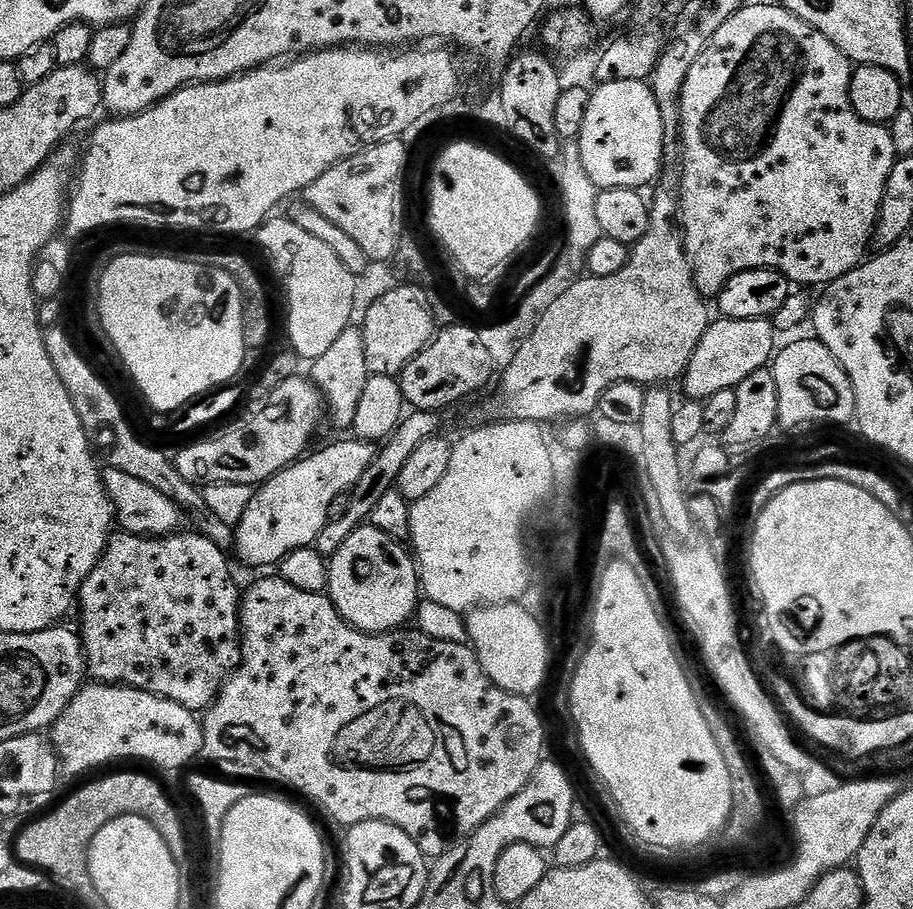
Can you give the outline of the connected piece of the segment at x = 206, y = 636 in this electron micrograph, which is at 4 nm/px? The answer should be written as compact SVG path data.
M195 530L170 536L113 535L104 557L84 579L78 597L78 635L84 646L87 675L102 684L123 684L173 700L197 714L211 708L225 680L241 665L242 588L236 585L227 559L222 549Z

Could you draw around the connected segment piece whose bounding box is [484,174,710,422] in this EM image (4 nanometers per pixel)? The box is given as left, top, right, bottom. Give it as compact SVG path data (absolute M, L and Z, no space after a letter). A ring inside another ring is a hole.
M668 174L661 175L658 184L657 192L650 196L650 226L631 249L626 266L610 278L585 275L571 284L558 302L548 307L531 334L521 342L507 368L503 369L500 389L484 408L488 418L496 422L564 422L569 418L588 418L591 412L593 415L599 409L602 394L620 380L664 386L669 383L667 380L679 381L683 377L694 350L698 350L698 342L702 342L702 334L706 334L710 315L704 305L707 304L705 297L694 286L690 262L684 253L684 238L677 224L680 202L673 188L673 177L671 180Z

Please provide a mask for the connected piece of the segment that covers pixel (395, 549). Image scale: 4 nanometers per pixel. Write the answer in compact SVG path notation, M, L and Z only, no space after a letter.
M371 524L360 525L329 561L328 595L349 625L369 635L397 631L413 619L420 605L419 569L411 551Z

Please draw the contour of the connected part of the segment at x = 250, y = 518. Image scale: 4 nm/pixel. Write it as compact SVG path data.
M359 438L351 439L328 444L325 448L317 447L311 454L297 460L289 468L284 468L255 489L242 522L234 528L236 535L234 556L237 556L246 567L268 568L271 564L273 567L279 565L280 561L285 560L294 550L315 545L320 531L330 523L334 500L355 489L356 483L362 478L362 474L366 474L366 470L370 470L370 462L374 462L376 457L378 448L375 443Z

